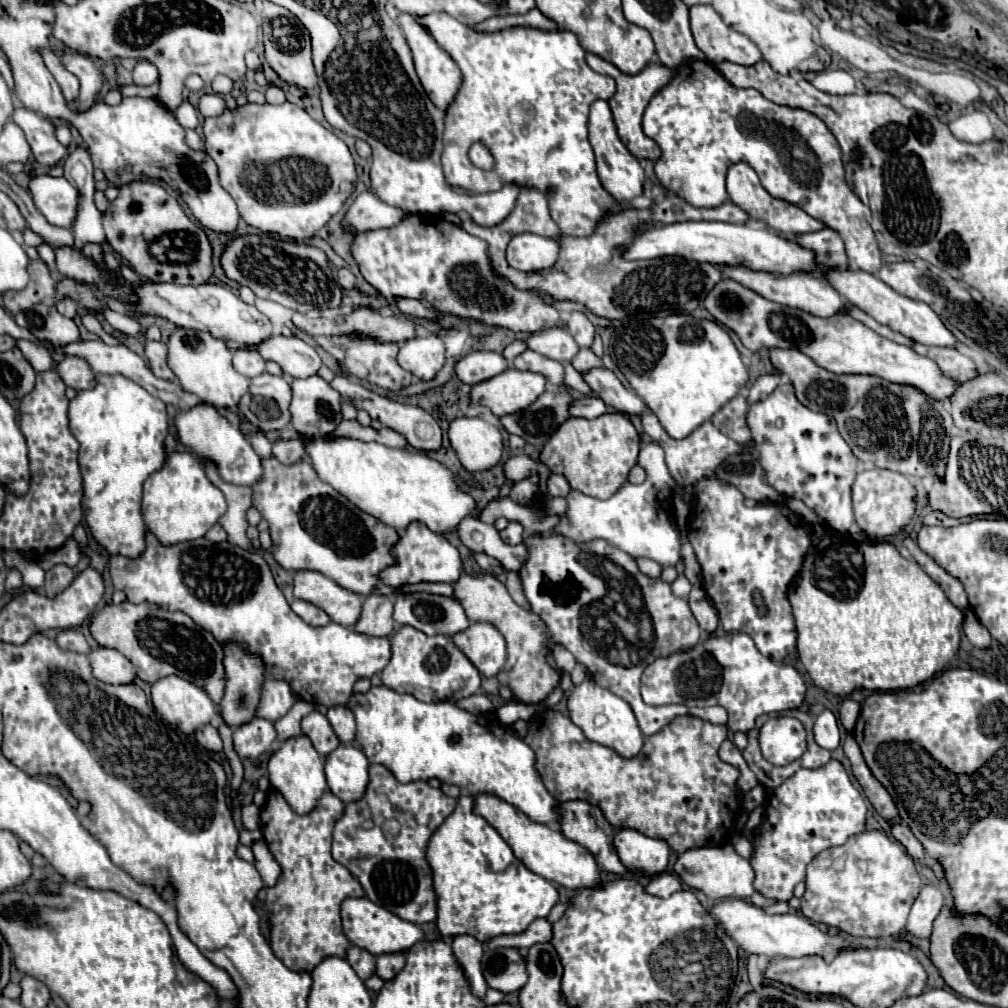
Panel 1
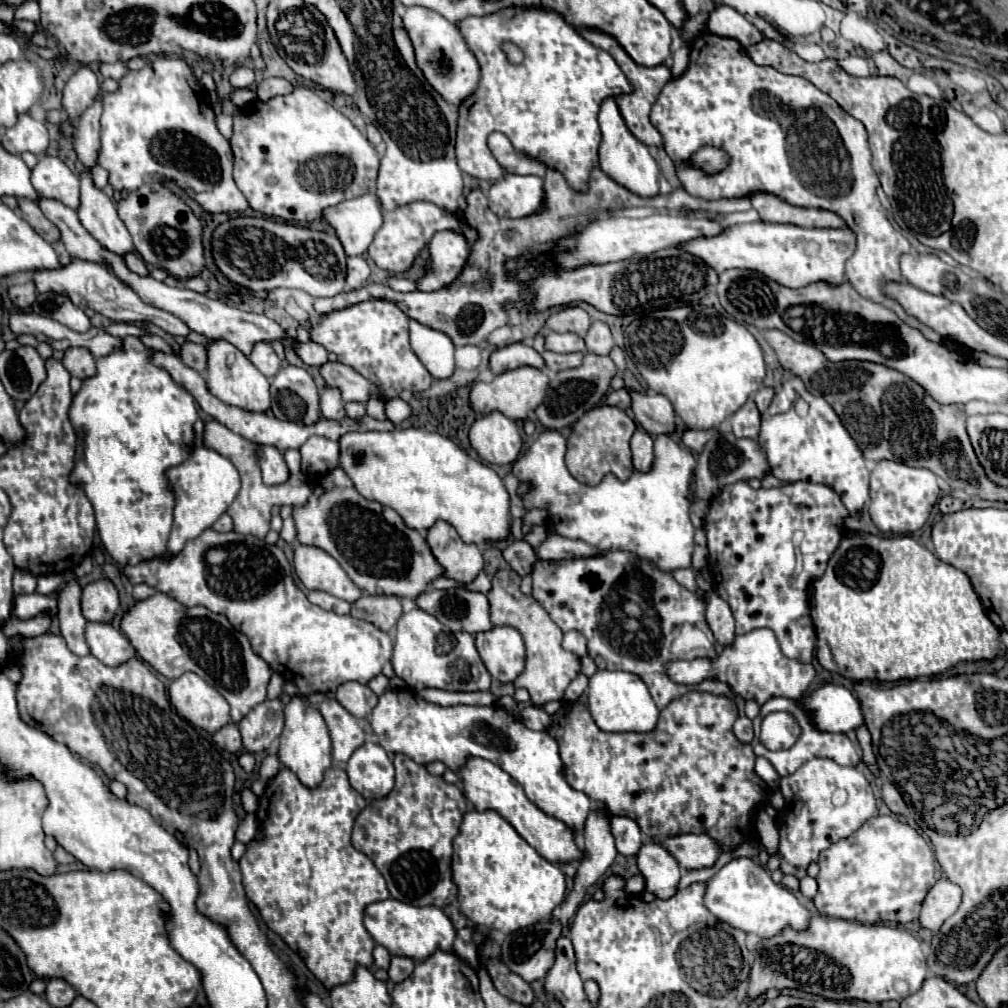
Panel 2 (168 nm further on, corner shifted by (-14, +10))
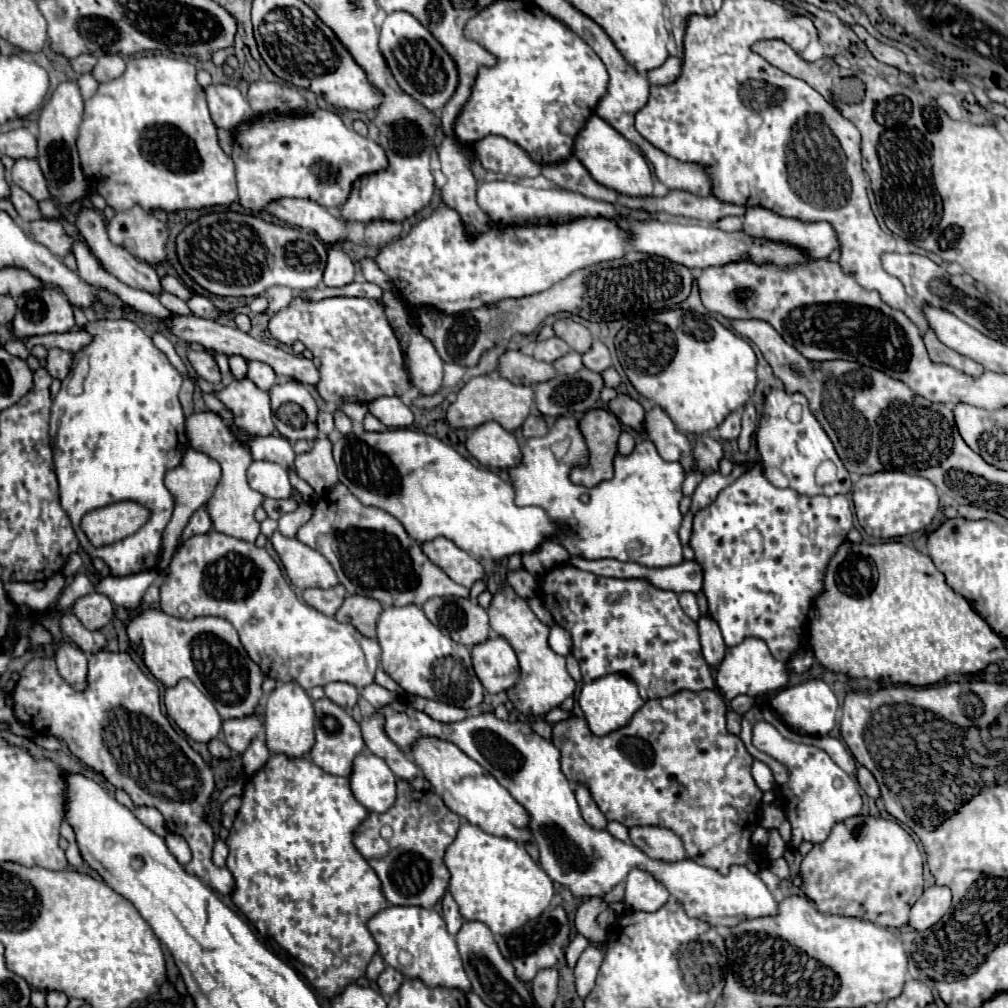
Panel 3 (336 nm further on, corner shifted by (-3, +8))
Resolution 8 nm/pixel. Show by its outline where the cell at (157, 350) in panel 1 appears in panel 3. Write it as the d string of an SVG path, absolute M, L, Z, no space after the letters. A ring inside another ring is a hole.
M188 350L188 362L192 364L192 368L196 370L198 376L202 376L204 380L212 382L212 384L218 384L220 382L220 370L216 366L216 362L212 360L210 354L206 354L204 350Z

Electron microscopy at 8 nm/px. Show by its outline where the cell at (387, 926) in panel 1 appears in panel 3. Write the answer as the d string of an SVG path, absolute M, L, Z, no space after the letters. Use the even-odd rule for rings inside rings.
M388 906L374 914L366 926L374 942L378 944L378 952L384 958L384 962L400 970L406 978L420 978L428 986L446 986L464 992L470 990L470 982L462 968L456 940L452 934L448 934L446 922L436 910L426 910L420 906ZM400 950L406 951L400 953Z

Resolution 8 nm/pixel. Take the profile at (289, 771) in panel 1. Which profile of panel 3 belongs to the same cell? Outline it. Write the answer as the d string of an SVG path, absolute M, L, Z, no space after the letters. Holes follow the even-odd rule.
M280 684L266 702L264 710L264 734L268 750L274 754L284 754L292 758L306 756L314 746L314 708L308 694L296 684Z

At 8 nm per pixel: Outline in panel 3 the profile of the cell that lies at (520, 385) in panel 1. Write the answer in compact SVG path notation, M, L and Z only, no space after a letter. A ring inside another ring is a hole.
M476 376L464 388L458 392L456 402L448 408L448 422L452 428L476 428L488 420L496 420L506 430L516 430L522 426L526 416L530 414L534 392L528 386L512 384L504 378L492 378L492 376Z

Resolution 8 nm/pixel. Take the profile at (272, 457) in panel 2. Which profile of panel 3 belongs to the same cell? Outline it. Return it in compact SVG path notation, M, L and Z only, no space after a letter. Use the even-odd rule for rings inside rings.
M256 460L248 468L248 484L266 498L290 498L292 494L286 468L268 460Z

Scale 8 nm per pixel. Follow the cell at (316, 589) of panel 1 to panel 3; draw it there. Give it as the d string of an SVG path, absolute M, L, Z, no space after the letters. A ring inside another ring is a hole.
M274 532L272 544L286 568L290 582L296 588L328 590L338 584L334 568L318 550L298 542L296 538L284 538L280 532Z

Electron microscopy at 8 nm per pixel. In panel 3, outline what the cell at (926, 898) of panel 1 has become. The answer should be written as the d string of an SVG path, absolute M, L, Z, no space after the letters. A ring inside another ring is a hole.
M930 886L910 910L910 926L916 930L928 930L950 908L950 890L946 886Z

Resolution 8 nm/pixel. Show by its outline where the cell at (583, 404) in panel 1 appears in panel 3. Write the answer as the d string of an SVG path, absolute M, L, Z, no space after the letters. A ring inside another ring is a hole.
M618 394L614 400L608 402L608 408L620 418L620 422L632 426L634 430L642 432L642 420L644 420L644 408L632 400L626 394Z

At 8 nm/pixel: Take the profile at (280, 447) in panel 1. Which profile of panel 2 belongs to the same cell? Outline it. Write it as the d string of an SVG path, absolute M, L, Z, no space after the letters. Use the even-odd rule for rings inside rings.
M311 436L301 448L299 448L303 462L301 470L311 478L319 480L327 472L335 470L339 466L339 442L333 442L329 438Z

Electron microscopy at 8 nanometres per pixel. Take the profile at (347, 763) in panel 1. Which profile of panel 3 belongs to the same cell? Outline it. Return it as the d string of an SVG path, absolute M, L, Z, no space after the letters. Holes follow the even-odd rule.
M362 752L352 762L350 788L354 798L370 812L386 812L396 800L396 776L372 752Z

